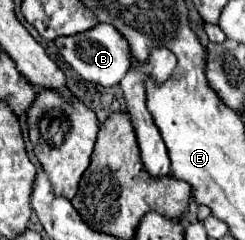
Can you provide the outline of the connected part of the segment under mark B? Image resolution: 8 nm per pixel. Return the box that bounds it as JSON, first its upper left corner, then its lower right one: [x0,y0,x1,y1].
[62,23,130,87]

